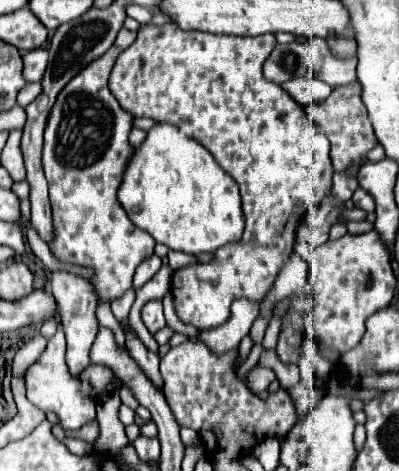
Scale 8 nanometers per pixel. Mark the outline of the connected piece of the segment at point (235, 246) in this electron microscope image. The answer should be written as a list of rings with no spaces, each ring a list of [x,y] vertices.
[[[142,25],[138,39],[126,47],[110,75],[110,91],[118,103],[134,117],[152,117],[158,123],[176,125],[182,133],[204,145],[216,163],[232,175],[240,187],[242,211],[246,227],[236,243],[228,243],[216,251],[212,263],[198,263],[184,267],[172,275],[172,299],[180,321],[198,329],[218,327],[228,321],[230,305],[236,299],[254,299],[262,303],[272,289],[280,269],[284,267],[284,253],[278,247],[280,235],[294,207],[306,201],[306,197],[324,197],[332,185],[330,143],[304,115],[304,109],[294,103],[280,85],[270,83],[262,75],[262,63],[274,49],[276,39],[272,33],[244,37],[244,35],[212,35],[204,31],[184,31],[170,25]]]

